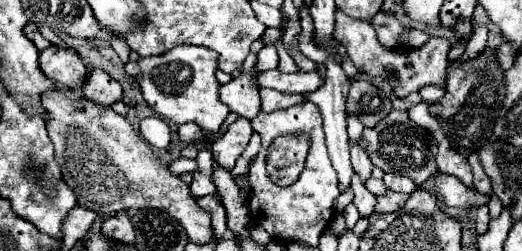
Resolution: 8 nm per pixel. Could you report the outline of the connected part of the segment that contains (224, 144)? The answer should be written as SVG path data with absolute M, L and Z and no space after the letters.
M240 117L238 121L234 121L226 129L226 133L210 145L210 151L214 155L214 161L218 161L220 167L232 171L234 165L236 165L236 159L246 149L252 133L254 133L254 129L252 129L252 125L250 125L248 119L242 119Z

